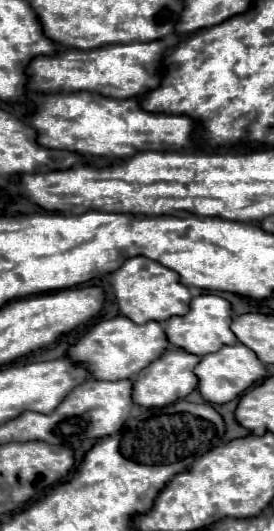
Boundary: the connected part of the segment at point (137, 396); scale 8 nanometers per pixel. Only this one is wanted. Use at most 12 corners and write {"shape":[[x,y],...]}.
{"shape":[[179,348],[133,382],[133,402],[161,408],[197,388],[199,356]]}

